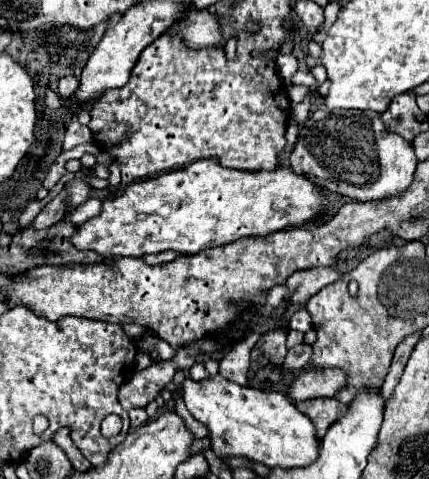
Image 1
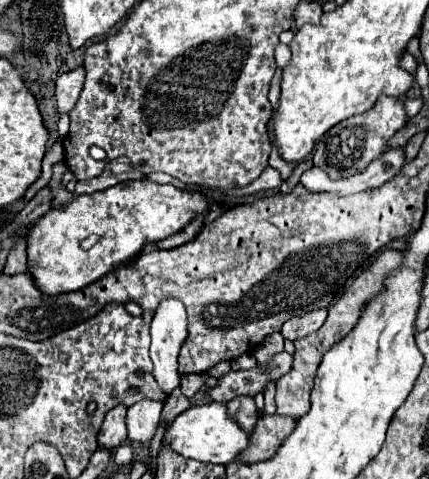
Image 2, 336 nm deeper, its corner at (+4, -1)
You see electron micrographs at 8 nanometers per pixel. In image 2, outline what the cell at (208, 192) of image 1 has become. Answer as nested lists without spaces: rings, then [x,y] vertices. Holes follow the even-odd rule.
[[[131,180],[99,194],[75,196],[69,204],[51,208],[29,230],[27,272],[47,296],[75,292],[103,278],[103,274],[109,274],[123,262],[137,258],[145,244],[159,242],[183,230],[187,220],[207,208],[209,202],[203,194],[177,190],[173,184],[157,184],[151,180]],[[89,236],[99,236],[99,240],[89,250],[83,250],[81,242]]]

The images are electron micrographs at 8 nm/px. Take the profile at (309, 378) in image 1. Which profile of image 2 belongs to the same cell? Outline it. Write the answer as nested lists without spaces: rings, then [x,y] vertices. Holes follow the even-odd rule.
[[[233,398],[227,404],[227,410],[245,432],[249,432],[259,418],[257,410],[255,410],[255,400],[251,400],[251,398]]]

